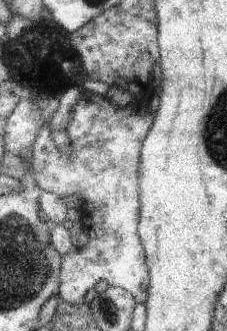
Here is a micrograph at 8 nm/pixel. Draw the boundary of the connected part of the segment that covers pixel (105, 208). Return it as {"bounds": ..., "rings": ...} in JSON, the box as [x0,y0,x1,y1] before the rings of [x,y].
{"bounds":[32,88,156,305],"rings":[[[85,88],[79,97],[66,129],[73,141],[72,153],[64,153],[58,147],[49,125],[42,128],[32,150],[32,164],[42,192],[61,198],[81,198],[89,216],[89,220],[83,220],[83,228],[90,237],[87,245],[62,255],[59,297],[71,304],[81,304],[96,282],[106,280],[109,286],[127,289],[138,304],[145,305],[150,292],[150,265],[138,231],[139,168],[141,148],[153,128],[156,113],[151,114],[148,106],[145,110],[141,104],[117,108],[104,95]]]}

